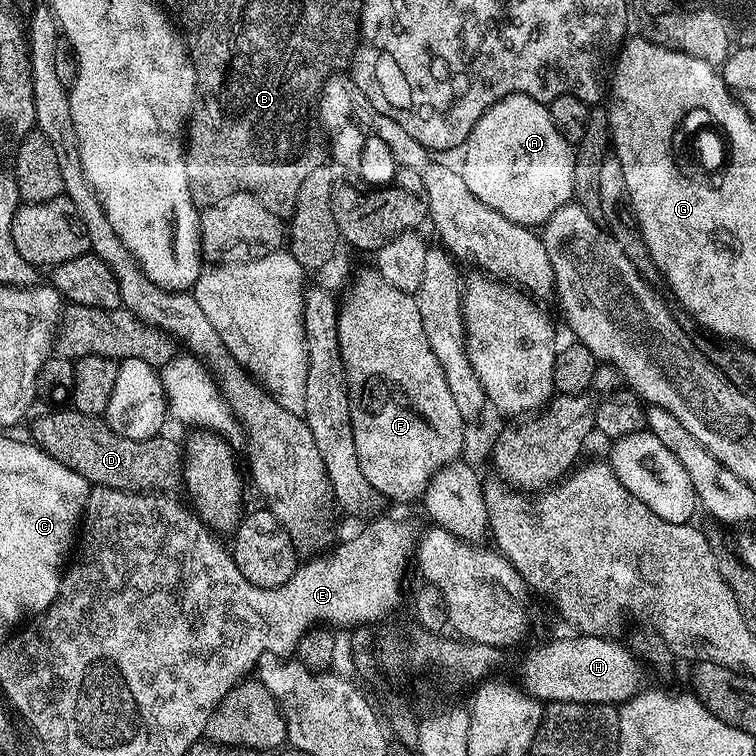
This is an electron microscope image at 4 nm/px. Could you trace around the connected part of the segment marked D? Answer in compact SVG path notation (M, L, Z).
M48 410L45 416L40 416L32 424L31 443L37 444L46 454L50 454L62 466L70 466L82 478L88 480L89 485L97 488L117 488L123 492L148 492L156 490L160 483L179 469L182 464L182 448L175 444L165 434L157 434L149 440L135 440L122 438L110 430L110 426L103 420L94 416L87 416L75 410Z

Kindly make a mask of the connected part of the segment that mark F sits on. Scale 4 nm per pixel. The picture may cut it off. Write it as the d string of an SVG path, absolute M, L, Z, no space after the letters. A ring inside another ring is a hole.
M368 266L353 278L344 300L342 296L339 301L336 321L348 379L352 419L350 443L362 466L362 474L366 474L366 482L370 482L385 501L419 501L433 473L459 457L456 455L464 448L466 421L458 414L458 405L450 395L450 386L446 386L442 366L438 366L438 358L434 358L434 350L430 350L430 342L426 342L415 295L390 286L375 267Z

